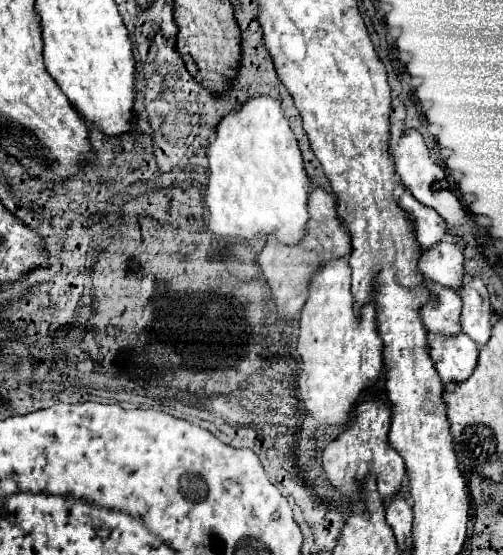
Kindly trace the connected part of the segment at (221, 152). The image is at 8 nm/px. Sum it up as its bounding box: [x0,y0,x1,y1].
[206,94,310,244]

